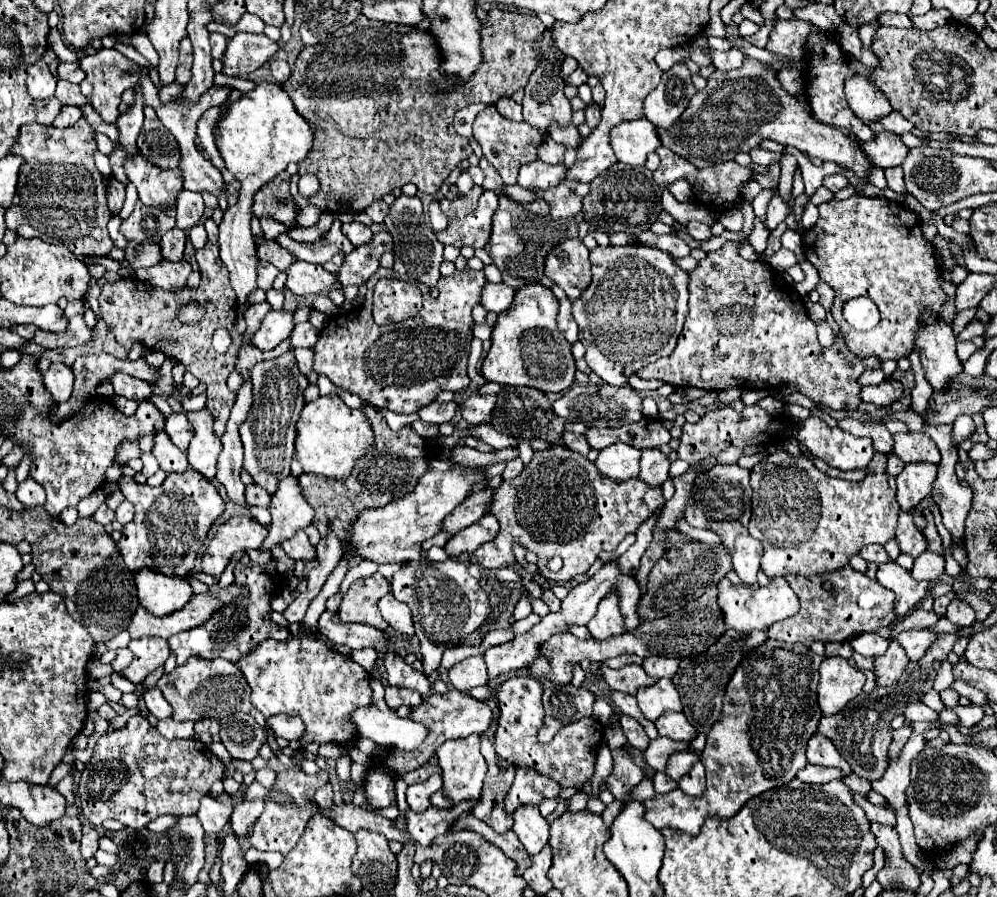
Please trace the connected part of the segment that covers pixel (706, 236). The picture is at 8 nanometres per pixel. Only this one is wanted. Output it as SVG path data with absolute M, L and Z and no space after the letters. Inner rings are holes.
M699 221L687 223L687 229L689 229L689 233L691 233L697 241L709 241L709 239L713 237L711 229L709 229L705 223L699 223Z

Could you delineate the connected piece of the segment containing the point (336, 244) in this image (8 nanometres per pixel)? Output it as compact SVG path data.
M337 219L331 226L331 231L317 239L315 243L297 243L293 239L287 237L287 233L277 237L277 243L281 243L285 249L293 251L293 255L297 255L297 259L301 261L309 261L309 263L327 263L329 259L333 259L333 255L337 253L351 253L355 247L343 237L341 233L341 221Z

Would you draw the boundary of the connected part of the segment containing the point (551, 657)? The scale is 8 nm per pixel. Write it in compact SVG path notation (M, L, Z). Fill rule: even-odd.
M557 633L549 641L541 643L539 655L545 657L551 665L551 673L547 679L553 685L567 685L571 683L573 665L589 655L607 655L607 643L603 641L581 641L571 633Z

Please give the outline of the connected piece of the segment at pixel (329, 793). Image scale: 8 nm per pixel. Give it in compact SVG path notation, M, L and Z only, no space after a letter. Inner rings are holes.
M323 787L321 791L317 791L315 801L321 809L331 809L333 807L333 789L331 787Z

